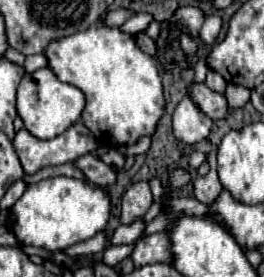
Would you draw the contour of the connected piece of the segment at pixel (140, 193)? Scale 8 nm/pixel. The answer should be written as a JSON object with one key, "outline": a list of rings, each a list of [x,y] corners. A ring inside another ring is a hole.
{"outline":[[[138,181],[122,197],[122,215],[120,215],[120,221],[124,225],[128,225],[134,219],[142,217],[148,211],[148,207],[150,207],[150,187],[148,187],[146,181]]]}

